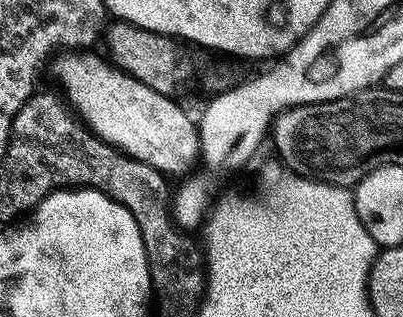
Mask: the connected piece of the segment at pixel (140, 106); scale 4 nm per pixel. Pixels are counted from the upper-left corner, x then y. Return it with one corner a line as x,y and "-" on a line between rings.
61,52
52,59
51,70
61,81
60,93
69,103
74,114
107,144
122,150
128,158
146,162
161,174
189,176
194,173
193,165
201,158
201,135
196,121
189,119
189,114
170,95
155,92
138,78
118,70
112,61
100,58
97,52

